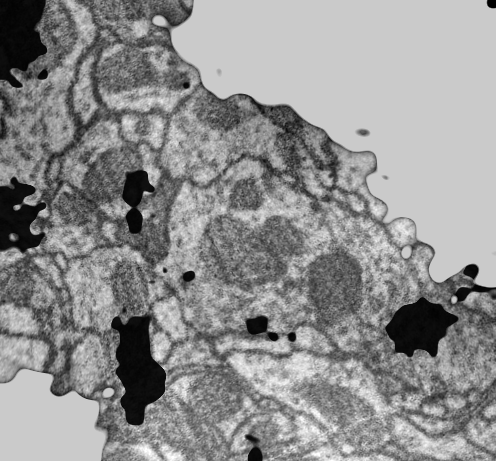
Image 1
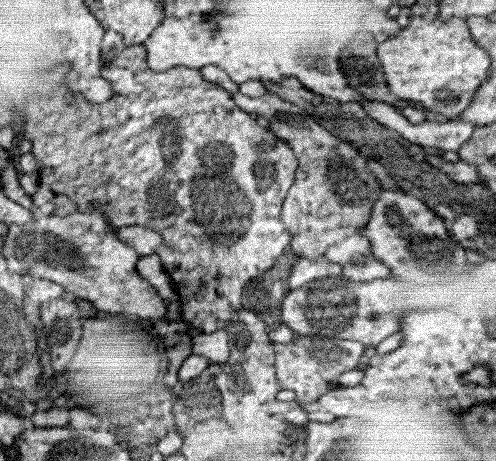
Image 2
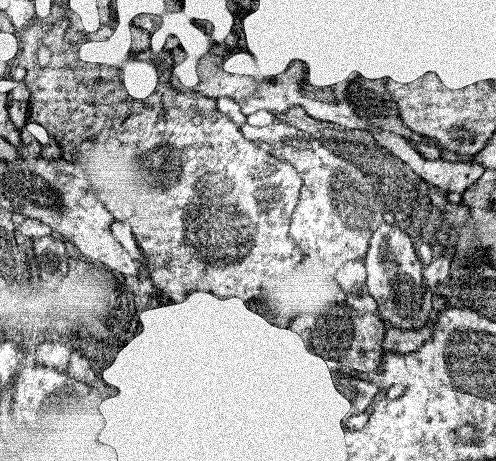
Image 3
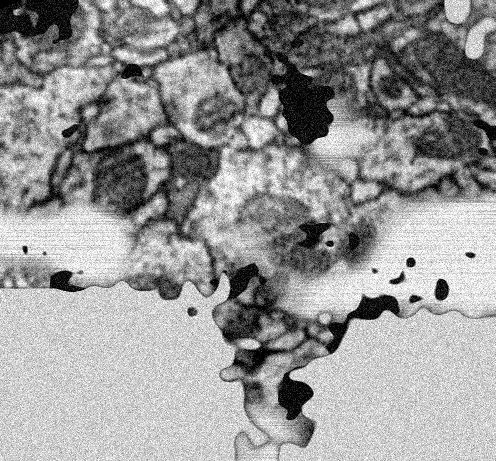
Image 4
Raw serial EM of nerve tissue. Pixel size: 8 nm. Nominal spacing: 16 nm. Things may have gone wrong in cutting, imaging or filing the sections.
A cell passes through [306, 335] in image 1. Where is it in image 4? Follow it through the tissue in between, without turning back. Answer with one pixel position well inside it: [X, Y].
[361, 191]

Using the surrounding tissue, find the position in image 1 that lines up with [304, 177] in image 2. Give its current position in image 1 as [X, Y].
[231, 151]

